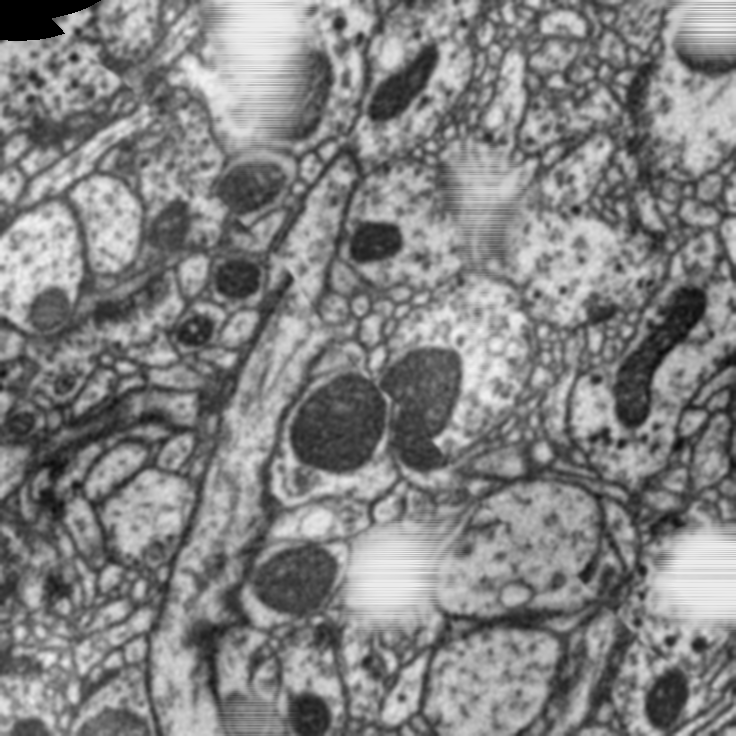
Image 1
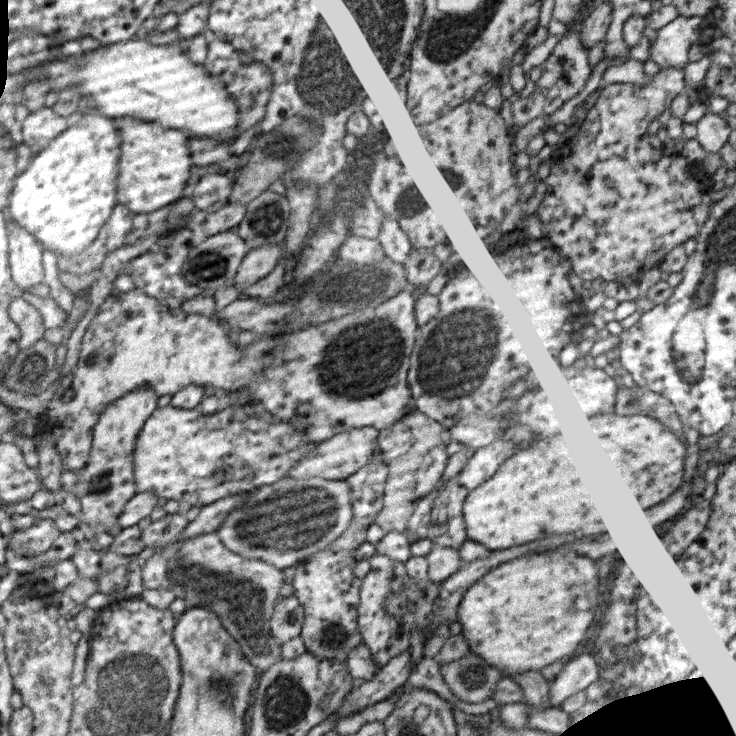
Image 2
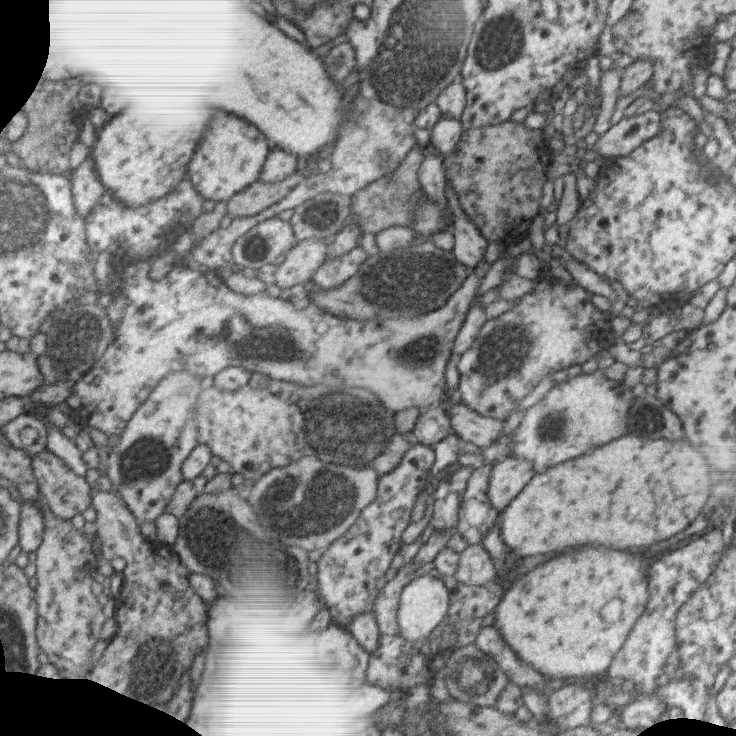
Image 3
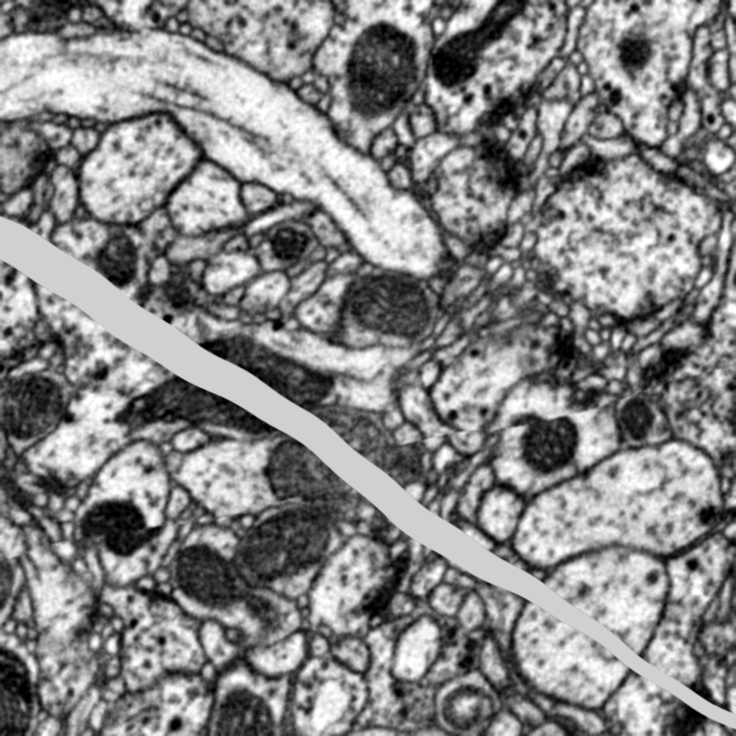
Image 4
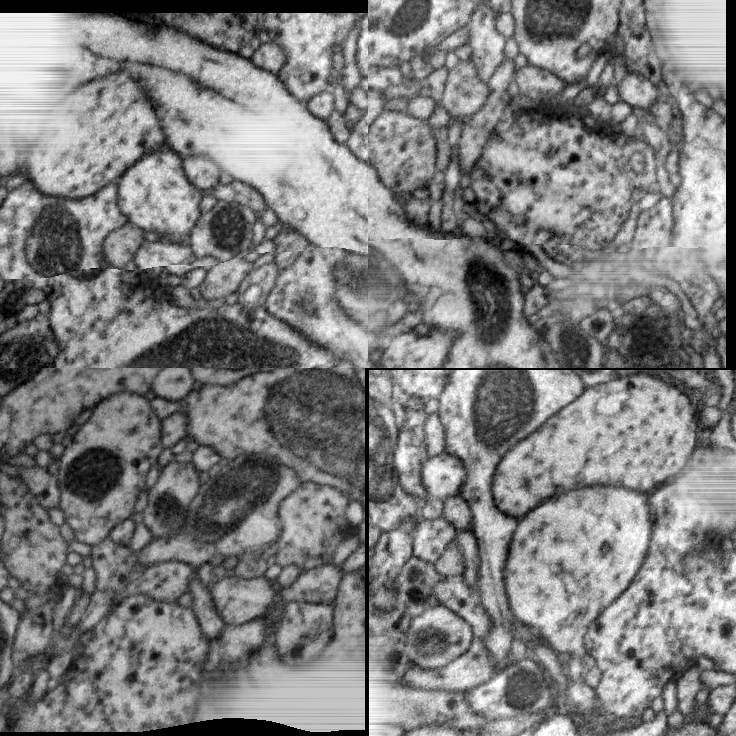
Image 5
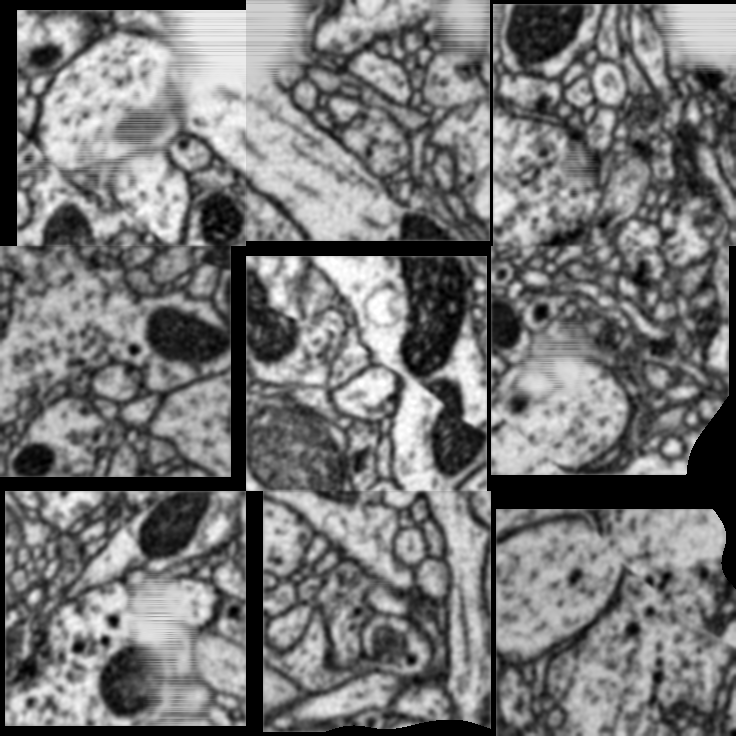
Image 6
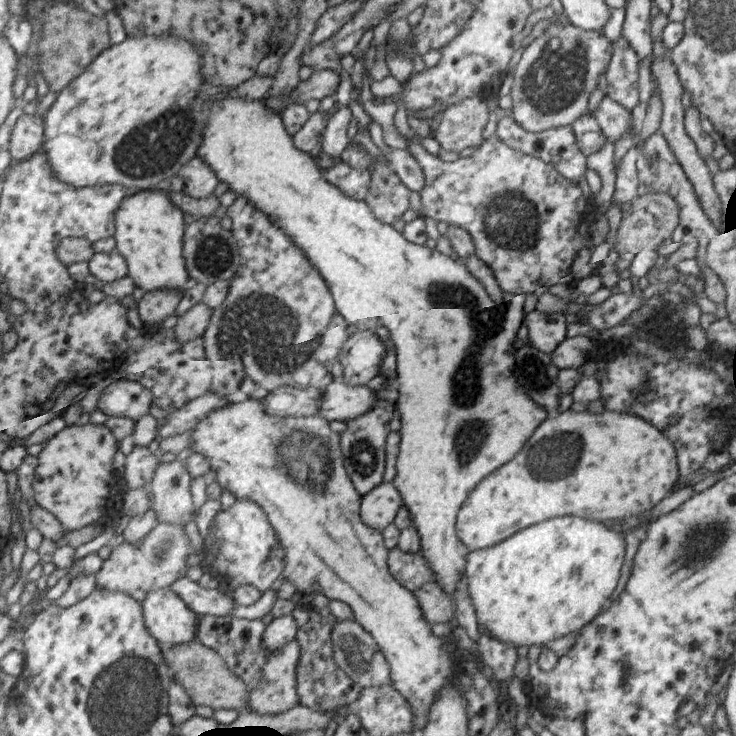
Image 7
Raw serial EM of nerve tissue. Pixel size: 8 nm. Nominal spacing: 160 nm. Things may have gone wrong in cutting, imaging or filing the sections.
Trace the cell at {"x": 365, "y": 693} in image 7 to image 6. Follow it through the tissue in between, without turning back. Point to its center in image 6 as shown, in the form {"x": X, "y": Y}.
{"x": 424, "y": 703}

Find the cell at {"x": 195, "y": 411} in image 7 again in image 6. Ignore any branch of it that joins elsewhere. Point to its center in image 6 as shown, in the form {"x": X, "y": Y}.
{"x": 134, "y": 414}

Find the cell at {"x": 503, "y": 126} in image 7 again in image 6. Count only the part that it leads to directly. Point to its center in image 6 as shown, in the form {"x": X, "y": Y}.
{"x": 529, "y": 93}

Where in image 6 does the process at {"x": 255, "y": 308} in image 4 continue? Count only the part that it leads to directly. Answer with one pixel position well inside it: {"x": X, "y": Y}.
{"x": 169, "y": 263}

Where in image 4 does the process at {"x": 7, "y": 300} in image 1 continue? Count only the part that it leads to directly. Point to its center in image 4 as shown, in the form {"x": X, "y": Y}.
{"x": 136, "y": 164}

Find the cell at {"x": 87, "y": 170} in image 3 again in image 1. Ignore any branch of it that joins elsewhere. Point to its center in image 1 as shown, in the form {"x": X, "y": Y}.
{"x": 1, "y": 344}

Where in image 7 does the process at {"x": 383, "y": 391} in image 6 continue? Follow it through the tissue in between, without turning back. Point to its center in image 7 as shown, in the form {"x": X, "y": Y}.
{"x": 339, "y": 403}

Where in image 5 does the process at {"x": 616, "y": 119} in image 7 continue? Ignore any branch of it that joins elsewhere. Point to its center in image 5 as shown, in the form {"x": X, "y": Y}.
{"x": 635, "y": 90}

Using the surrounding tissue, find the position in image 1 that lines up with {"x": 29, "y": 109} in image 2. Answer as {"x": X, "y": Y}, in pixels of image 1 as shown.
{"x": 6, "y": 176}

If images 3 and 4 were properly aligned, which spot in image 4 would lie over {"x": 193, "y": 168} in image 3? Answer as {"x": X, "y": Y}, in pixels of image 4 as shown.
{"x": 163, "y": 200}

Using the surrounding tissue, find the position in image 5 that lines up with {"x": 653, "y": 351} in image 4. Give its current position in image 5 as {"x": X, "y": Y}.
{"x": 621, "y": 295}

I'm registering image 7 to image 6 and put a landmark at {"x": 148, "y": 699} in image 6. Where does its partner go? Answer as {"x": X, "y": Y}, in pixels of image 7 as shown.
{"x": 139, "y": 717}

